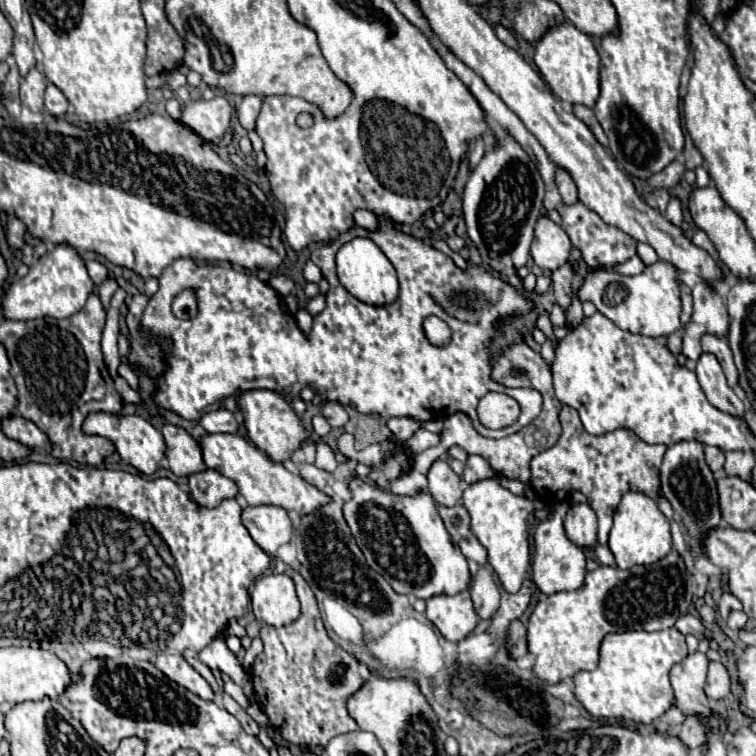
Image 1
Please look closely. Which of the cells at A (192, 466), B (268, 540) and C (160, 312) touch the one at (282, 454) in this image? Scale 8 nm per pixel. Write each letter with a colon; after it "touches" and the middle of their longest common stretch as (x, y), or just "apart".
A: apart
B: apart
C: touches (259, 389)

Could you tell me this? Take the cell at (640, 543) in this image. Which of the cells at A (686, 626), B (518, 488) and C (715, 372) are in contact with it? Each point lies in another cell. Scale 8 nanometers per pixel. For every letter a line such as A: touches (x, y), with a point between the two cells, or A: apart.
A: apart
B: apart
C: apart

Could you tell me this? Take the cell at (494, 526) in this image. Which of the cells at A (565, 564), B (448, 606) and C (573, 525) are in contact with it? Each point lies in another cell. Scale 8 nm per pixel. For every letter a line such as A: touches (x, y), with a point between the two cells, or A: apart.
A: touches (531, 556)
B: apart
C: apart

